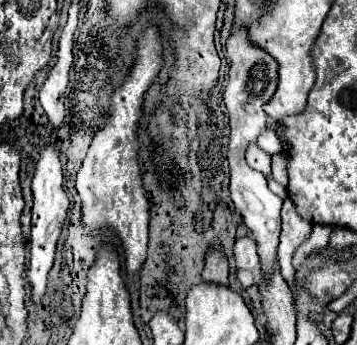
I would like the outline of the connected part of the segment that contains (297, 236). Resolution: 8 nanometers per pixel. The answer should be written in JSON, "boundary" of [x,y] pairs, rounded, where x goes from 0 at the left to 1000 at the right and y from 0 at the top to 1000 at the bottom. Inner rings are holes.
{"boundary":[[[798,574],[793,586],[787,626],[793,626],[793,667],[787,667],[787,701],[782,701],[787,800],[804,812],[815,835],[832,835],[832,806],[826,806],[826,777],[815,765],[815,742],[826,719],[860,690],[860,678],[871,678],[877,655],[843,638],[843,626],[832,626],[832,609],[810,574]]]}

